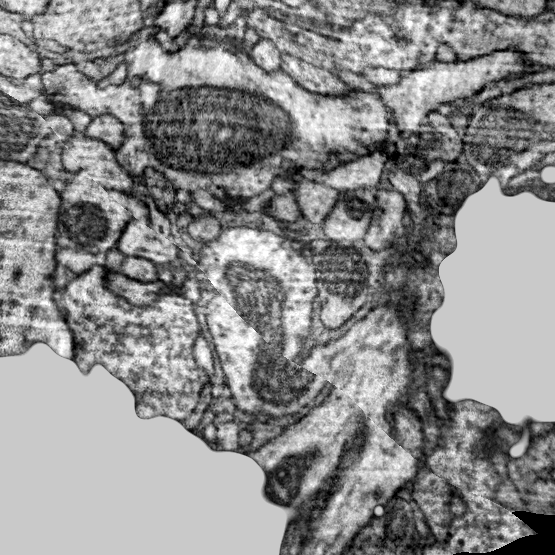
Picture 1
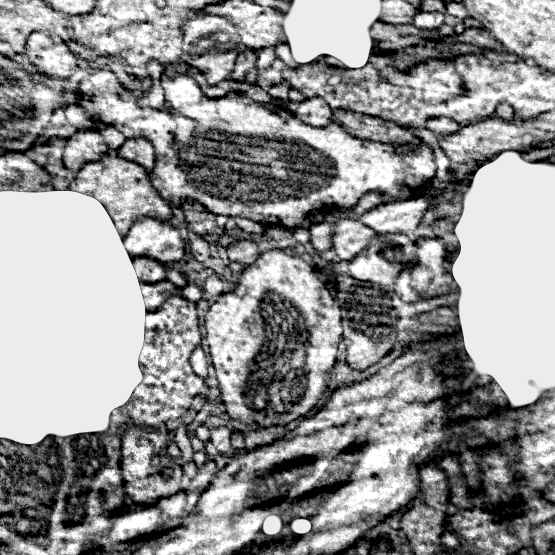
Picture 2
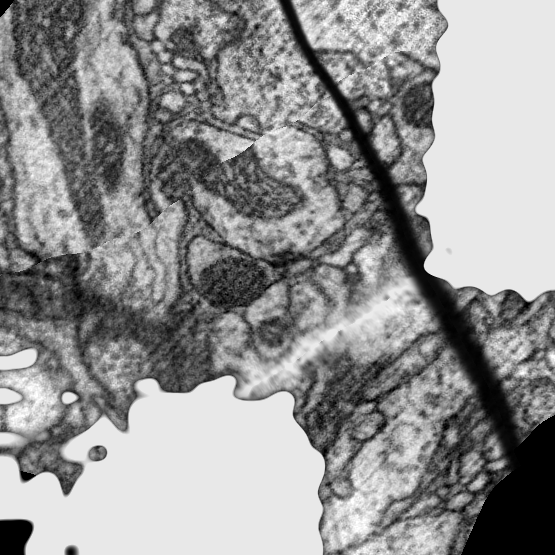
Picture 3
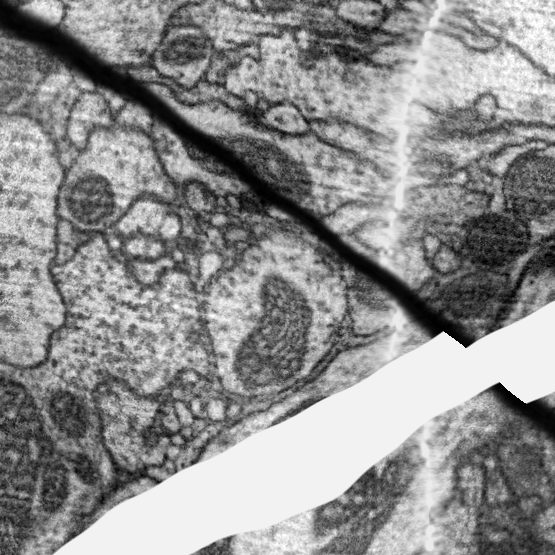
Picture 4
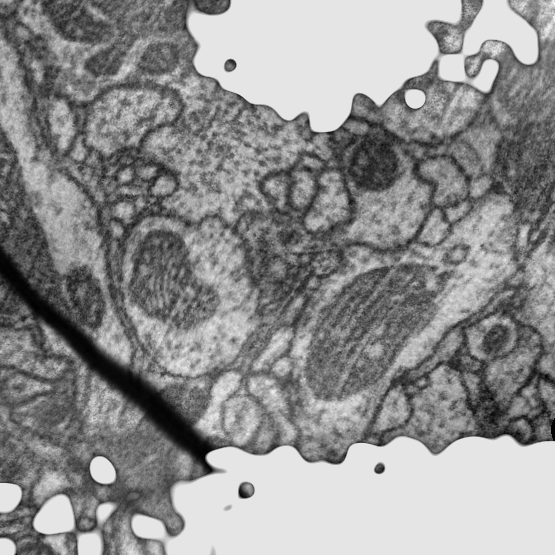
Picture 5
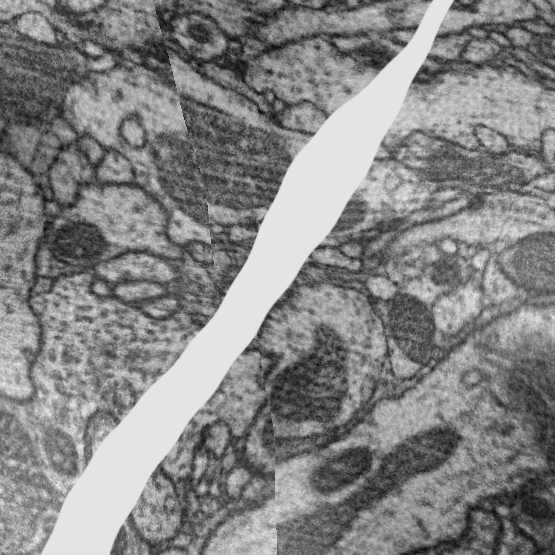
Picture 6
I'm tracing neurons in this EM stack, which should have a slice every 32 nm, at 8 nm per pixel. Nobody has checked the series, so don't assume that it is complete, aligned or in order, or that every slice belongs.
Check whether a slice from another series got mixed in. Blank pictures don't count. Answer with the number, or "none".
none

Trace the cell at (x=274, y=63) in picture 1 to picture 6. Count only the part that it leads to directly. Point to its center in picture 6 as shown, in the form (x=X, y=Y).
(x=299, y=118)

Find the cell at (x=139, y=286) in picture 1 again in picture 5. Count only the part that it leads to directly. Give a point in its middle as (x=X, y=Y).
(x=274, y=188)

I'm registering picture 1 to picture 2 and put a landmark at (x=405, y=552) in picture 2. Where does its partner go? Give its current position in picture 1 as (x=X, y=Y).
(x=420, y=523)

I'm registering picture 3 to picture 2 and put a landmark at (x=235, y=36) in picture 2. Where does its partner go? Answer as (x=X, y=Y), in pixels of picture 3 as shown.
(x=509, y=323)

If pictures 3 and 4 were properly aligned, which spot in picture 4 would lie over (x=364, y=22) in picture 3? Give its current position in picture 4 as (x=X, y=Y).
(x=16, y=276)

